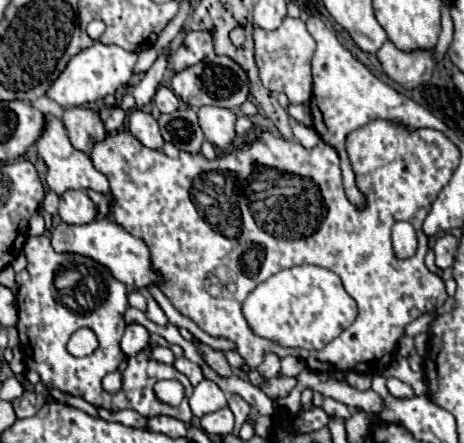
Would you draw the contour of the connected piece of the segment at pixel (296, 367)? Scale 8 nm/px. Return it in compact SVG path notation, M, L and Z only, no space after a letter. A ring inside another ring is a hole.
M292 356L282 358L282 376L298 376L304 368L306 364L300 358L292 358Z

